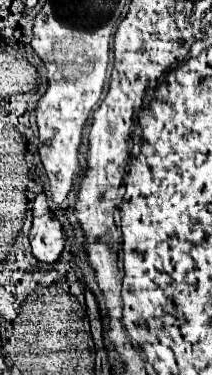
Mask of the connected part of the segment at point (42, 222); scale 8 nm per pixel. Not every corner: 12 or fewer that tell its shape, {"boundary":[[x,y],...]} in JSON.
{"boundary":[[46,193],[32,201],[30,249],[40,263],[54,263],[64,231]]}

